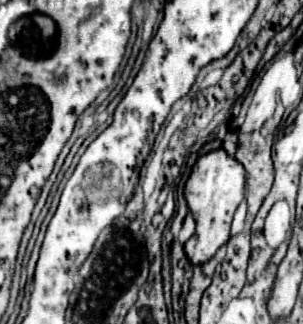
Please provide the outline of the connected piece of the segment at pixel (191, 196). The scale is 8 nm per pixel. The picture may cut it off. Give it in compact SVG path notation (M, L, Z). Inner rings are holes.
M224 149L200 157L198 163L194 165L192 175L184 189L184 197L196 221L194 235L184 243L184 253L192 265L202 265L210 261L214 253L228 243L232 217L244 199L244 173L246 173L244 167L236 159L228 157Z

